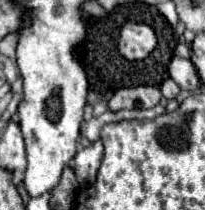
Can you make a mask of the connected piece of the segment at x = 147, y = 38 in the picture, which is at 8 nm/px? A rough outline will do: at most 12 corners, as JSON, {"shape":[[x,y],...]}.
{"shape":[[127,22],[119,34],[119,52],[143,60],[157,38],[147,24]]}

